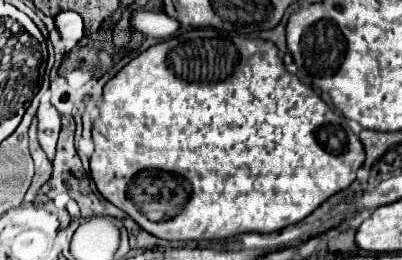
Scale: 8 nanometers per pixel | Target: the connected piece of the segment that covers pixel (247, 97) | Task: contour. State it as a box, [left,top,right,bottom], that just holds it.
[90,28,364,240]

